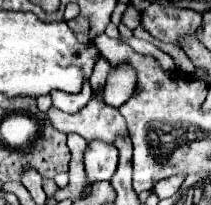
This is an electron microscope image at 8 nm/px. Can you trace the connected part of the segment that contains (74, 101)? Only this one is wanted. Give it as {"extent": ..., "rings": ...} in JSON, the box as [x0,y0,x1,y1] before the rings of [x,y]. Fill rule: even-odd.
{"extent":[50,82,92,114],"rings":[[[86,82],[86,86],[82,88],[80,94],[62,94],[62,92],[58,90],[58,92],[50,94],[50,96],[52,96],[52,104],[54,104],[58,110],[68,112],[68,114],[74,114],[74,112],[82,110],[82,108],[90,102],[92,90],[90,90],[90,84]]]}

